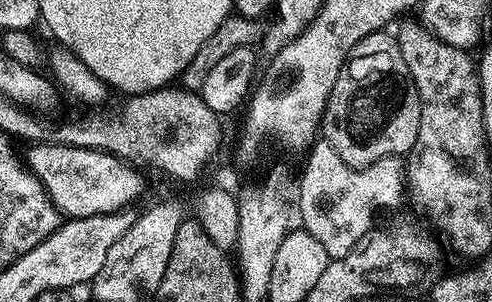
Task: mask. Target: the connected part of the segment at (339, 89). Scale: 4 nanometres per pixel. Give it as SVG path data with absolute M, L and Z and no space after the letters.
M382 29L365 35L353 46L353 54L339 73L325 103L325 113L319 120L319 131L322 131L324 142L329 143L339 157L352 167L370 167L380 159L408 156L417 146L419 123L421 121L421 102L415 89L415 81L403 61L396 38Z

